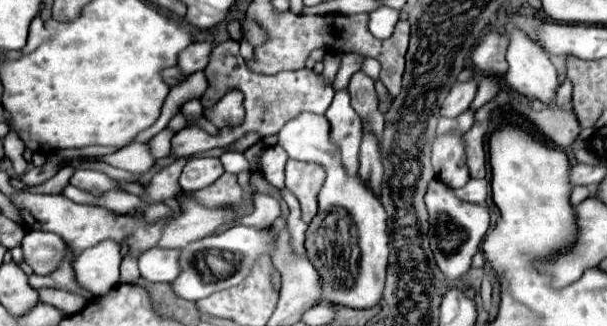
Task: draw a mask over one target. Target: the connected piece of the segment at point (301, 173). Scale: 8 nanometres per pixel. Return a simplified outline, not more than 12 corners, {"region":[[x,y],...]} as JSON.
{"region":[[287,160],[285,186],[305,224],[317,214],[323,166]]}

